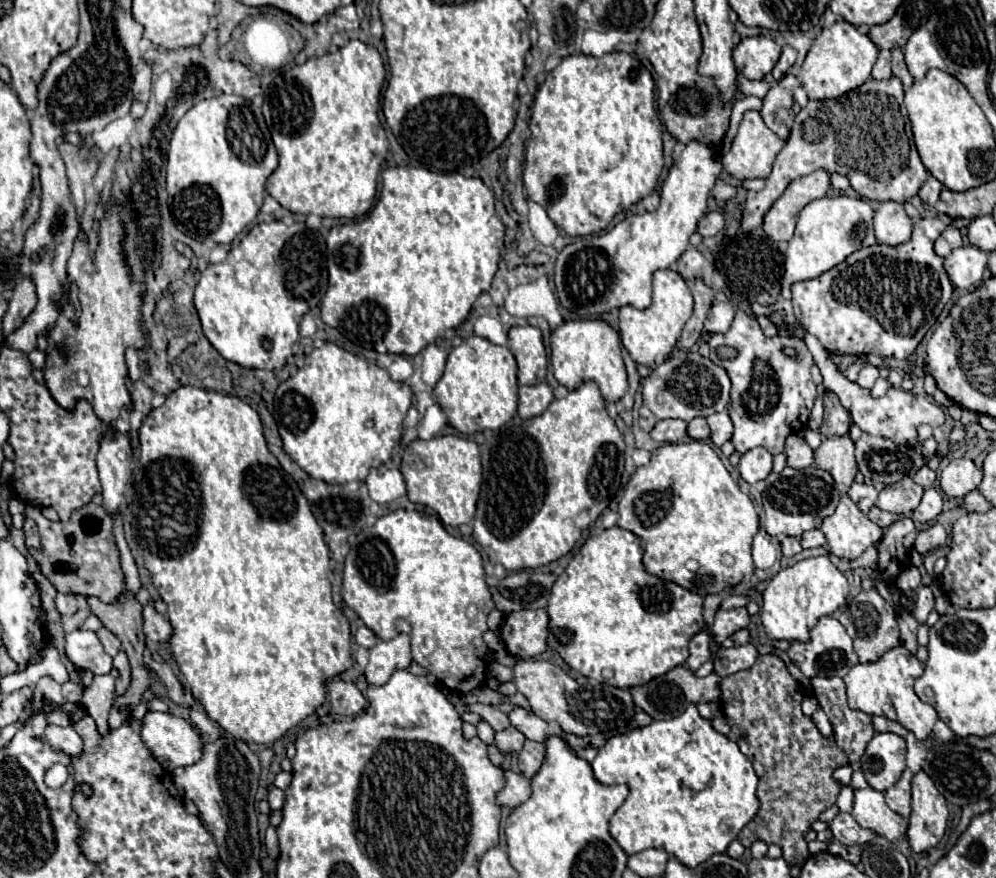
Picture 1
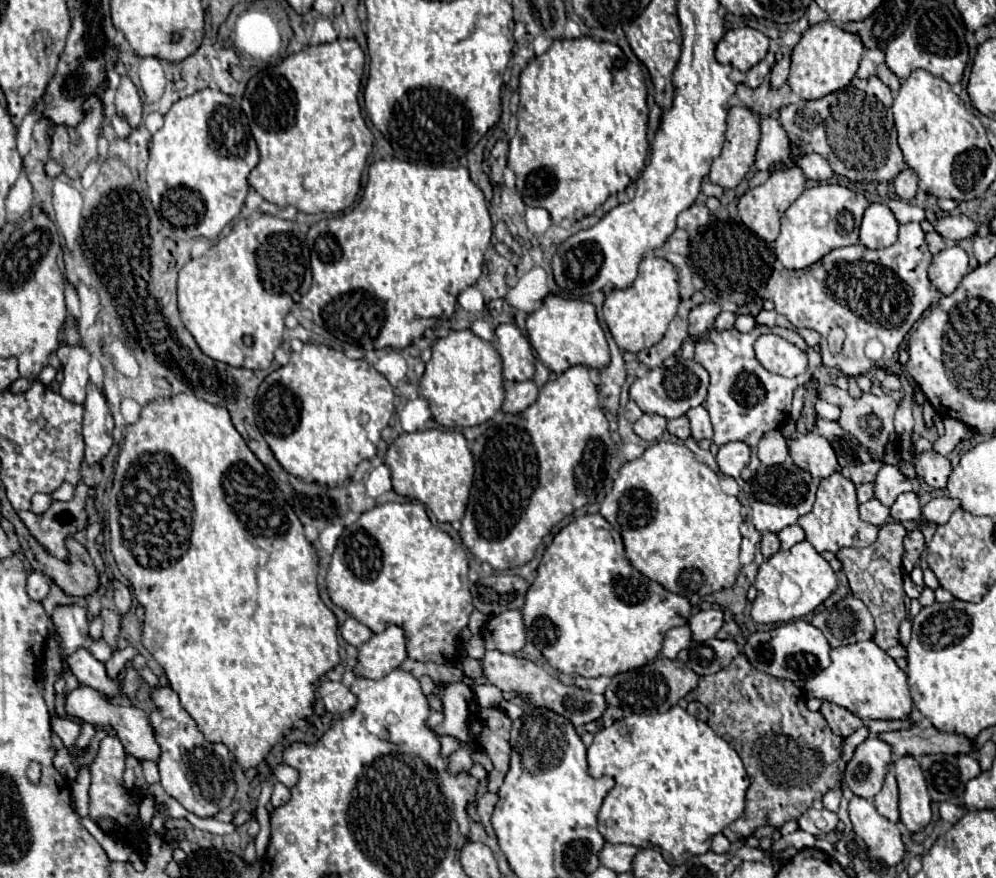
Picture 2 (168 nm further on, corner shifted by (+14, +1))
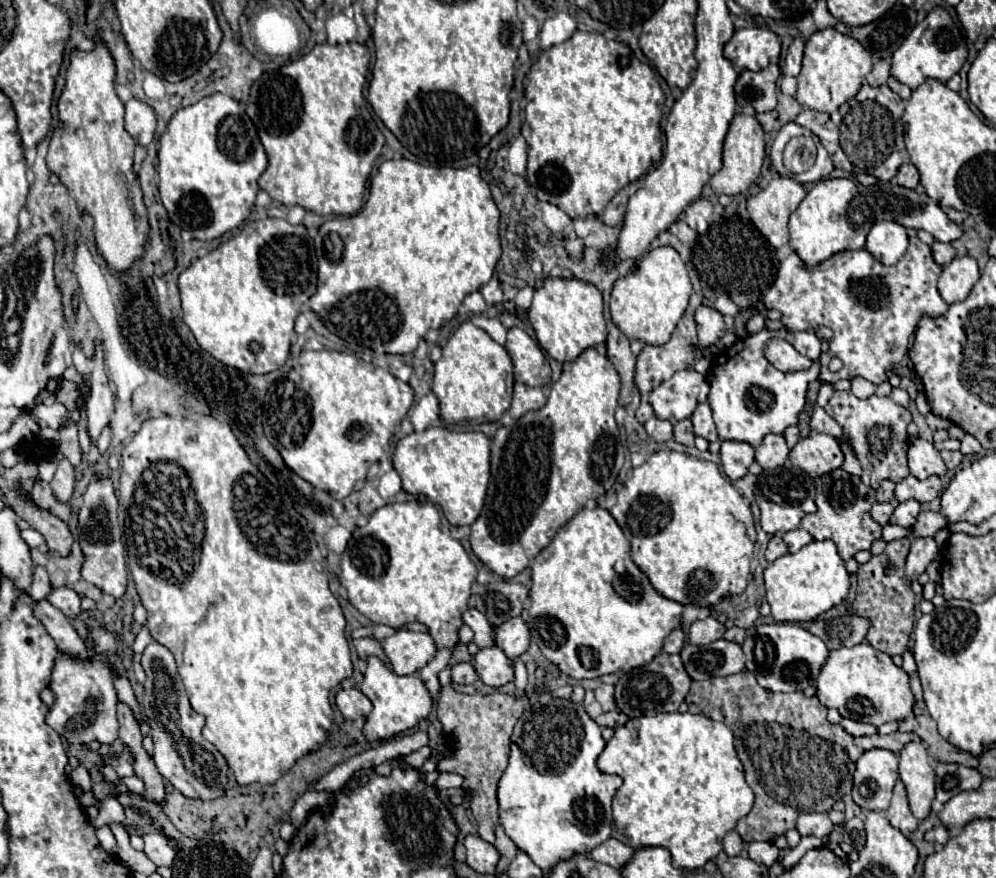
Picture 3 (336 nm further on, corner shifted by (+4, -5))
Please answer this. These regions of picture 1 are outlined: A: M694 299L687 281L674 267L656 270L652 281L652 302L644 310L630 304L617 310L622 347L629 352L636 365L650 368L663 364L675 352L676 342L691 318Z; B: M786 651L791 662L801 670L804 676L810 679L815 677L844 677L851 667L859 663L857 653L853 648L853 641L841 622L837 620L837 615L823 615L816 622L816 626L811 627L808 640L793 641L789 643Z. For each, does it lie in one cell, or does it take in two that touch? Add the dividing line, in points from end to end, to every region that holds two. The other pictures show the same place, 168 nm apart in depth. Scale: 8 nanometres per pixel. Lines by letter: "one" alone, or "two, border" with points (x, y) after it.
A: one
B: one

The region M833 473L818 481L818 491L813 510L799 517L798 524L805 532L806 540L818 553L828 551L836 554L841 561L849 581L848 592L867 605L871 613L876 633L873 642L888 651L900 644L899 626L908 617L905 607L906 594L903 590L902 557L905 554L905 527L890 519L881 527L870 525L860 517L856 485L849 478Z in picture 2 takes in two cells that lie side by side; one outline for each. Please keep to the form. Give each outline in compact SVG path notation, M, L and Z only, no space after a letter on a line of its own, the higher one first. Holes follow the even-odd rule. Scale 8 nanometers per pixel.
M833 473L826 479L818 481L818 491L813 510L799 517L798 524L805 532L806 540L818 553L828 551L834 554L843 548L863 548L874 543L879 534L879 527L866 523L860 517L856 485L849 478Z
M890 519L879 527L877 540L873 544L863 548L843 548L836 554L849 581L848 592L861 599L873 617L876 629L873 642L885 651L900 644L899 626L909 614L905 607L906 594L902 581L905 573L902 557L905 554L904 540L907 533L901 523Z

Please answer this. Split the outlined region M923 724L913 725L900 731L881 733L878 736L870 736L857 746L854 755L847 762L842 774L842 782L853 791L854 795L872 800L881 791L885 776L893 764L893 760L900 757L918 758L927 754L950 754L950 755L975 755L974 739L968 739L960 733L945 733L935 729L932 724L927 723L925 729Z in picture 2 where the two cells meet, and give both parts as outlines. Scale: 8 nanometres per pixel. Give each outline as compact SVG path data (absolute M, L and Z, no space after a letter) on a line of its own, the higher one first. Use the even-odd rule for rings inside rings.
M930 723L926 724L927 727L925 727L925 729L923 729L923 726L923 724L913 725L912 727L900 729L900 731L881 733L881 735L878 736L891 745L893 760L898 760L900 757L906 757L906 755L920 759L922 755L937 753L950 755L975 755L974 739L968 739L968 737L965 737L965 735L960 733L945 733L944 731L939 731Z
M879 736L867 737L844 767L842 782L854 795L872 800L881 791L892 764L891 745Z

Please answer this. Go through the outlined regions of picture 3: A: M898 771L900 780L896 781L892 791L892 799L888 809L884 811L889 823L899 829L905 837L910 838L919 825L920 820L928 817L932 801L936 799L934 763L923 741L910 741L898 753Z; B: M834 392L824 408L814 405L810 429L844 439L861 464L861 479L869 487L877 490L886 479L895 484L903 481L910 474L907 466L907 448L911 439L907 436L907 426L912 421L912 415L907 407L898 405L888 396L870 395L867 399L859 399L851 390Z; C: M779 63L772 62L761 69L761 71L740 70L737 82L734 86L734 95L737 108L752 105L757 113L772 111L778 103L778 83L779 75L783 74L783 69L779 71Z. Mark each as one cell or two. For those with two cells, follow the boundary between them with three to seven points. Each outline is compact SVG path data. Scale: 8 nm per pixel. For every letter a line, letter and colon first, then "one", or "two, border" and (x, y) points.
A: two, border (899, 780), (904, 785), (910, 810), (920, 819)
B: two, border (824, 408), (840, 426), (843, 438)
C: one

